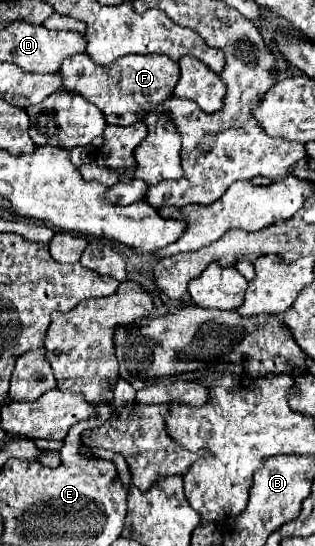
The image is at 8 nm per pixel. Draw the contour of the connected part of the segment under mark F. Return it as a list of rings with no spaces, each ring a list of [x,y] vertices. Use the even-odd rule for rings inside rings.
[[[81,53],[65,59],[59,73],[63,77],[63,89],[79,93],[97,105],[109,125],[133,125],[141,121],[141,109],[171,97],[179,81],[179,65],[167,55],[125,55],[113,65],[101,67],[93,63],[89,55]]]

